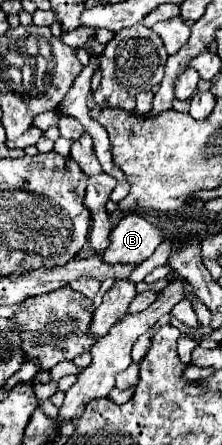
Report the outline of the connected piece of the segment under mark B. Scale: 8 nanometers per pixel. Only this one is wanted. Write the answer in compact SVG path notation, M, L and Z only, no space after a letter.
M126 215L110 233L110 247L102 253L106 263L142 263L162 243L162 231L142 217Z

